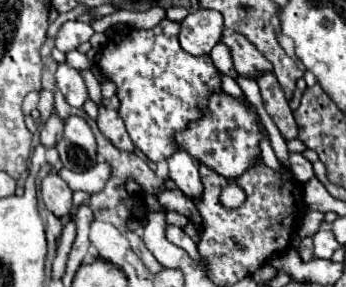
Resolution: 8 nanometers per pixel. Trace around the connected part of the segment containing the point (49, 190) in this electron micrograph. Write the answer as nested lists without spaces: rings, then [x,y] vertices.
[[[49,173],[43,183],[41,183],[41,195],[45,201],[45,207],[57,215],[57,217],[65,217],[73,211],[73,191],[67,187],[67,183],[57,175],[57,173]]]

